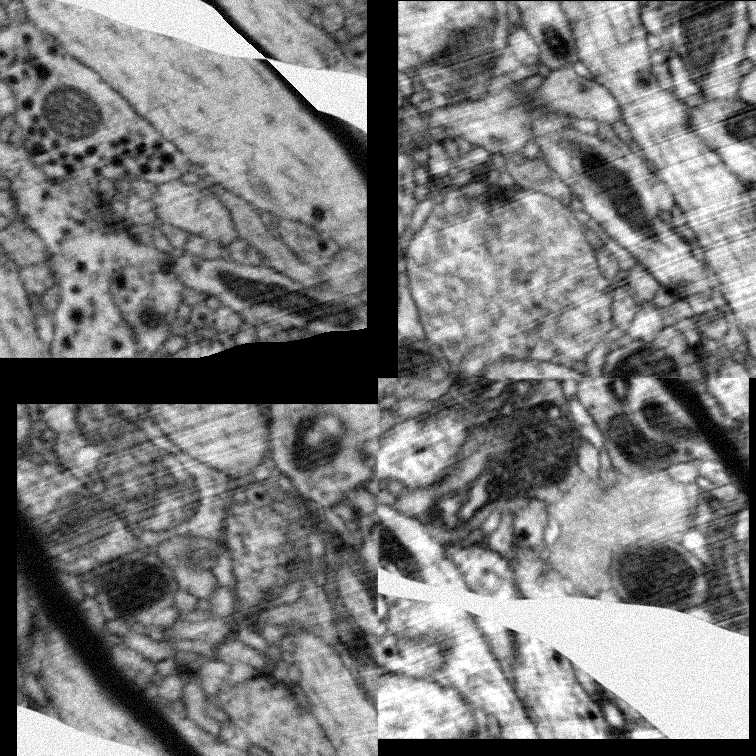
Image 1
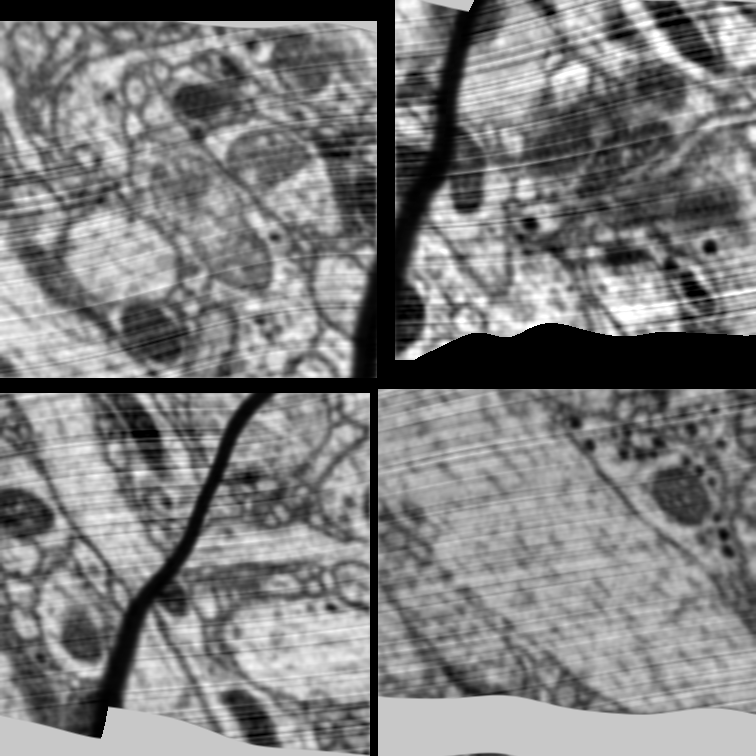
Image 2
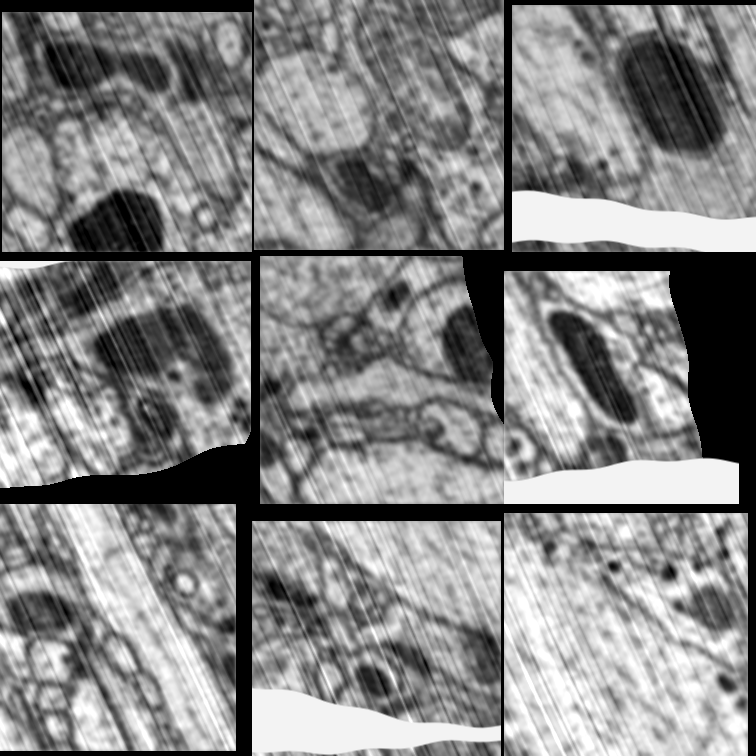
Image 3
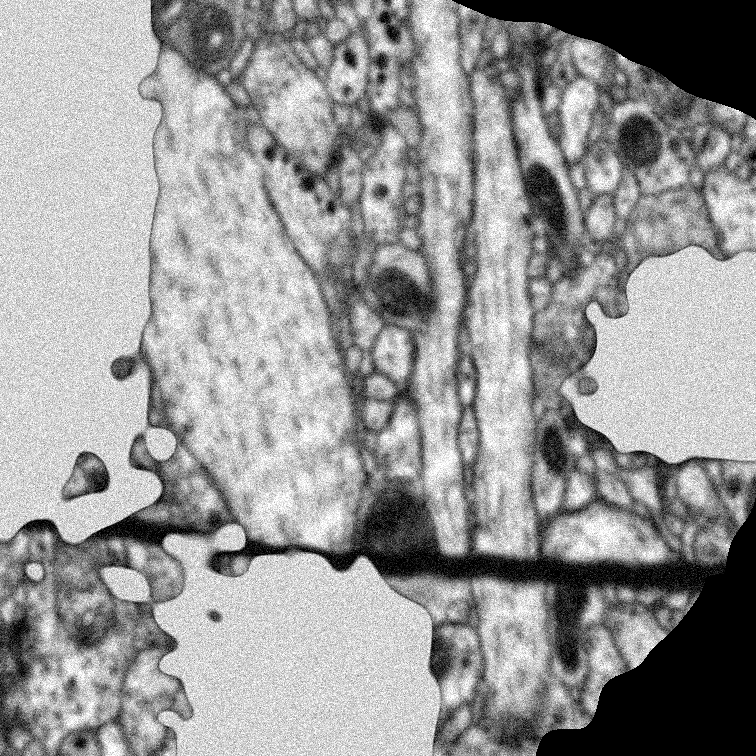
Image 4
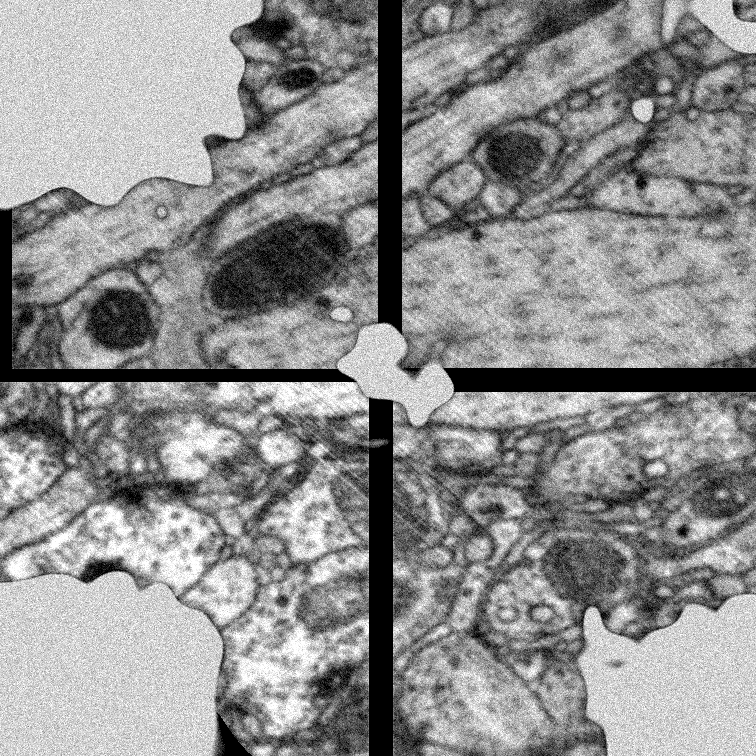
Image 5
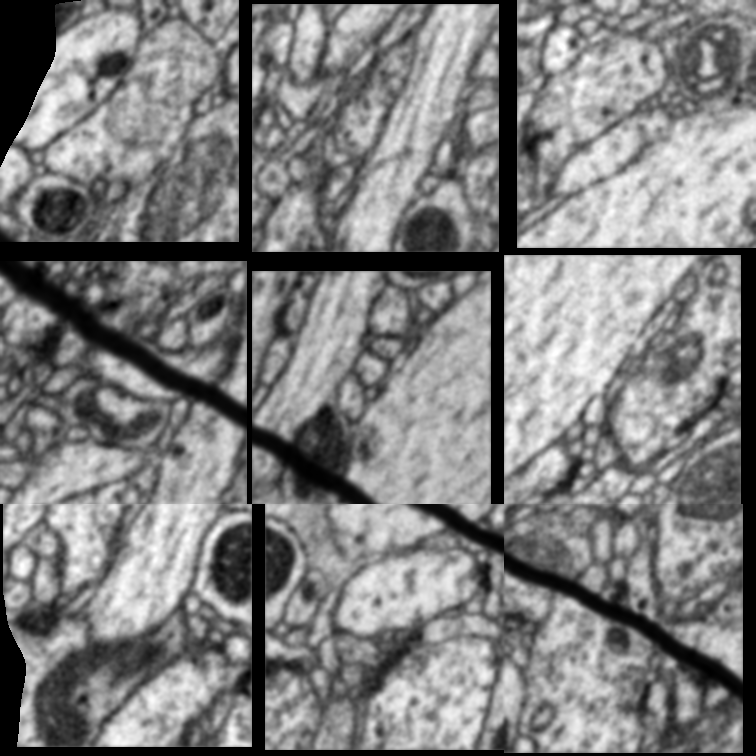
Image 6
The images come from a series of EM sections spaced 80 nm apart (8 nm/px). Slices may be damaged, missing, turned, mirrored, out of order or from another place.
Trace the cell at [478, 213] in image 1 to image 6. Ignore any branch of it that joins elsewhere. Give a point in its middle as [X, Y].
[128, 135]

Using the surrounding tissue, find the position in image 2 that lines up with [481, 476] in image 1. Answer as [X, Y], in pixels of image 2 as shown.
[624, 115]

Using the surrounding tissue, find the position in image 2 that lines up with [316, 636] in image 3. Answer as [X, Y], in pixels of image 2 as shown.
[127, 56]

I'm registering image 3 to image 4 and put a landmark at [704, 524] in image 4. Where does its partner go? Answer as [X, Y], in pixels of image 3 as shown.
[419, 407]

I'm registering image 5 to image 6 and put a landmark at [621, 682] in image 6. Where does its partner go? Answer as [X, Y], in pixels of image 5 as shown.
[328, 667]

